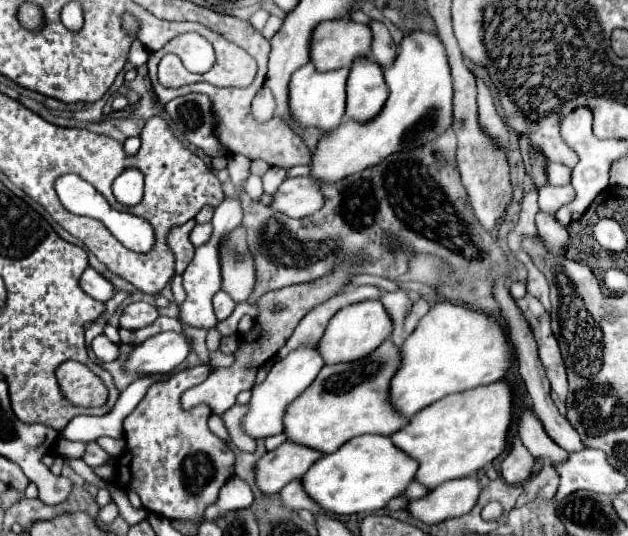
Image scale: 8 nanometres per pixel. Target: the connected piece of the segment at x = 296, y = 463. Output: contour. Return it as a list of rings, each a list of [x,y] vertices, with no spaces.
[[[283,442],[273,452],[265,452],[255,462],[255,482],[263,494],[277,494],[279,488],[295,478],[301,478],[321,452]]]

